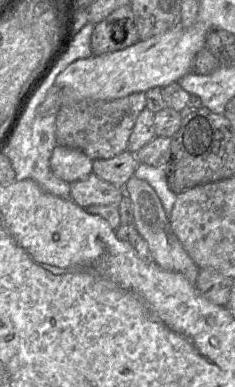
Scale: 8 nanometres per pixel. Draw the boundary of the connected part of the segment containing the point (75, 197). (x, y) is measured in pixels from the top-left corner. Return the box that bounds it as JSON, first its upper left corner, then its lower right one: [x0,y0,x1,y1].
[70,172,124,209]

